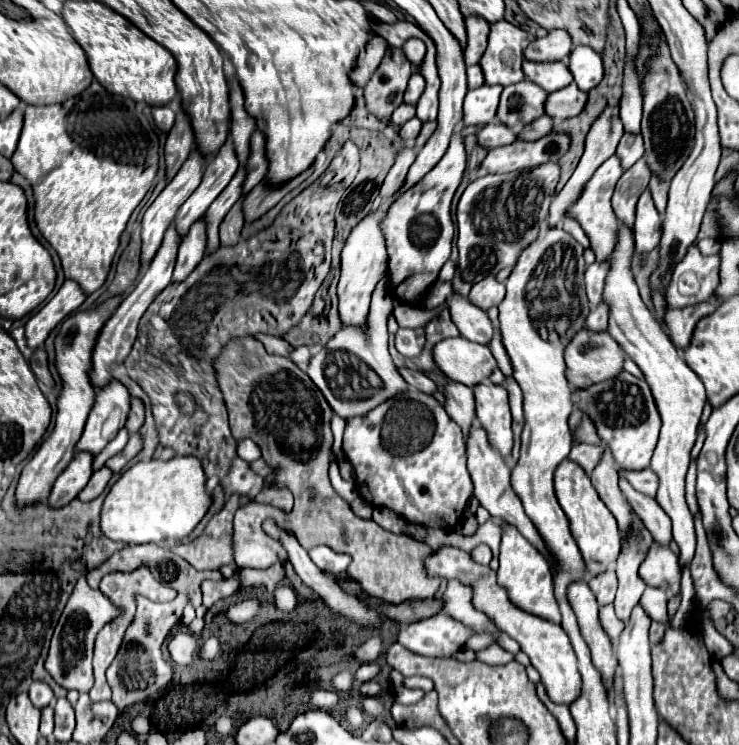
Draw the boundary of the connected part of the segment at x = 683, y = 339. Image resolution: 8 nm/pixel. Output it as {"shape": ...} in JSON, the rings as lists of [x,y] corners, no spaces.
{"shape":[[[710,297],[708,301],[698,303],[698,305],[688,305],[688,307],[672,309],[666,315],[664,323],[666,323],[666,329],[670,331],[670,339],[674,341],[674,345],[678,345],[678,349],[684,349],[690,343],[690,337],[692,337],[692,331],[694,331],[696,323],[704,315],[716,311],[720,305],[722,305],[722,299]]]}

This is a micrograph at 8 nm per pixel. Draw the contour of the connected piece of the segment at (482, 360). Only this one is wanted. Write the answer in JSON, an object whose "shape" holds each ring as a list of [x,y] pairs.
{"shape":[[[464,337],[444,339],[434,345],[434,363],[438,371],[456,383],[476,387],[490,377],[496,359],[484,345],[474,345]]]}

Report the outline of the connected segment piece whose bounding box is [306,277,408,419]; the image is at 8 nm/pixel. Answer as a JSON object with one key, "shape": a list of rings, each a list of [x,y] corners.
{"shape":[[[386,277],[376,285],[370,305],[370,337],[362,337],[358,329],[340,329],[308,363],[306,373],[314,385],[324,393],[326,401],[344,419],[364,417],[386,399],[392,399],[408,391],[404,377],[398,373],[388,353],[388,329],[386,321],[392,313],[392,299],[388,293]]]}

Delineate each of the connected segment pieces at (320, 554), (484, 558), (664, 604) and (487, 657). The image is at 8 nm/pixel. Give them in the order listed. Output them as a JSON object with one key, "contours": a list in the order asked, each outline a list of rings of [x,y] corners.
{"contours":[[[[314,547],[308,551],[308,555],[322,571],[330,571],[334,575],[344,571],[350,563],[350,557],[346,553],[336,553],[336,551],[330,551],[328,547]]],[[[478,545],[476,549],[470,551],[470,557],[472,557],[472,561],[476,561],[480,565],[488,565],[492,559],[492,553],[490,553],[488,545]]],[[[648,587],[648,589],[642,593],[640,605],[644,605],[642,609],[648,613],[648,617],[650,617],[652,621],[668,623],[668,595],[666,595],[664,589]]],[[[492,643],[492,645],[488,645],[486,649],[476,651],[476,659],[482,661],[482,663],[488,663],[488,665],[502,665],[502,663],[512,661],[514,655],[512,655],[512,653],[506,653],[504,649],[500,649],[500,645]]]]}

